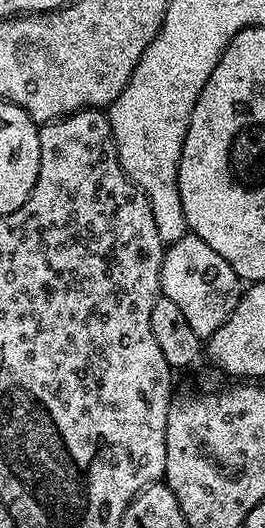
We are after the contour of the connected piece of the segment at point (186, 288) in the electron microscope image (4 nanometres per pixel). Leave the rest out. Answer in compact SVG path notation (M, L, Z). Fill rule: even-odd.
M189 232L165 249L160 269L160 293L180 309L190 329L200 339L207 340L230 320L242 293L242 280L206 240Z

